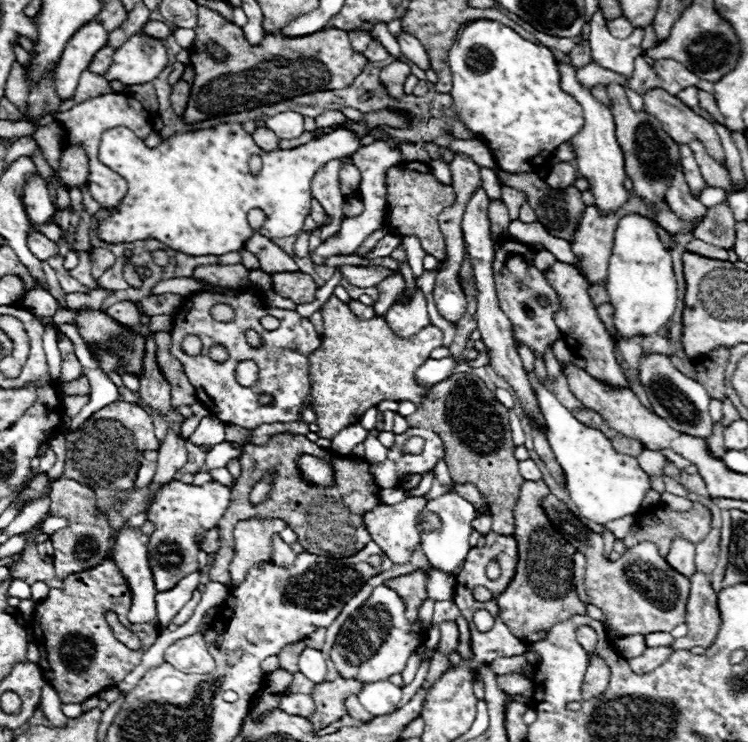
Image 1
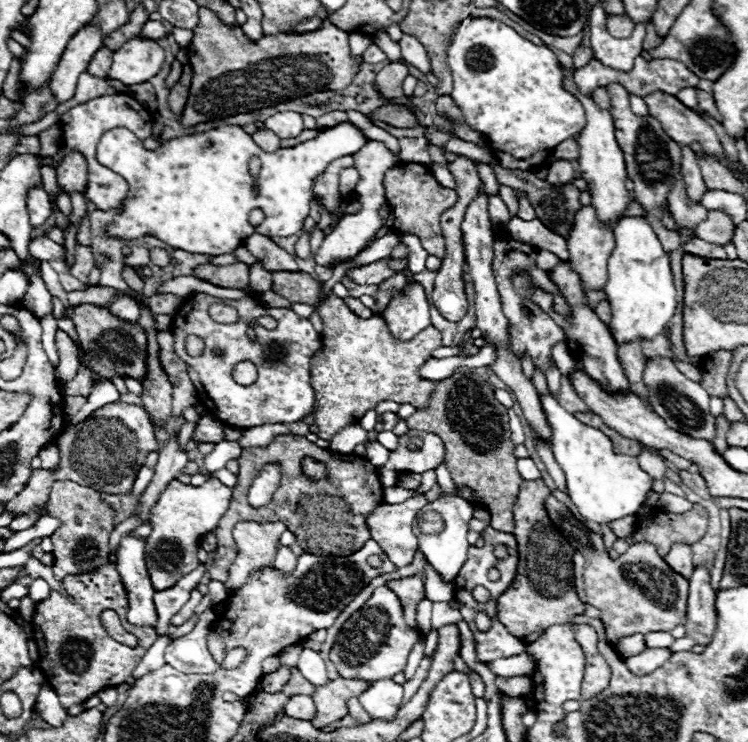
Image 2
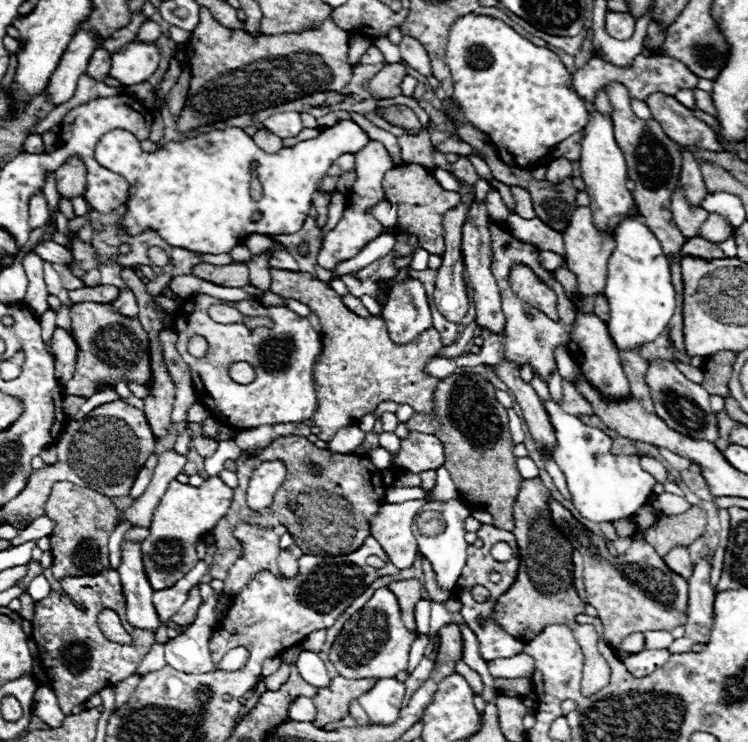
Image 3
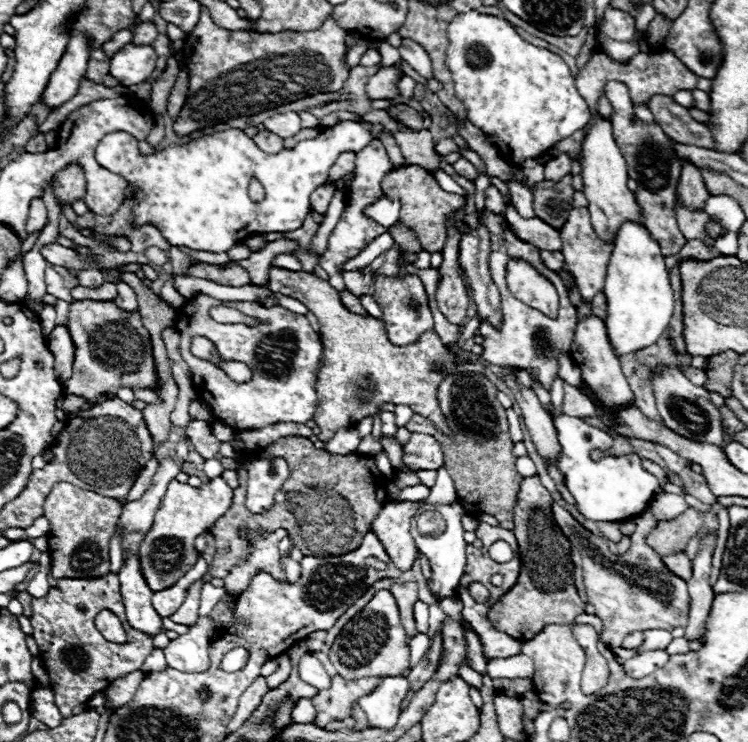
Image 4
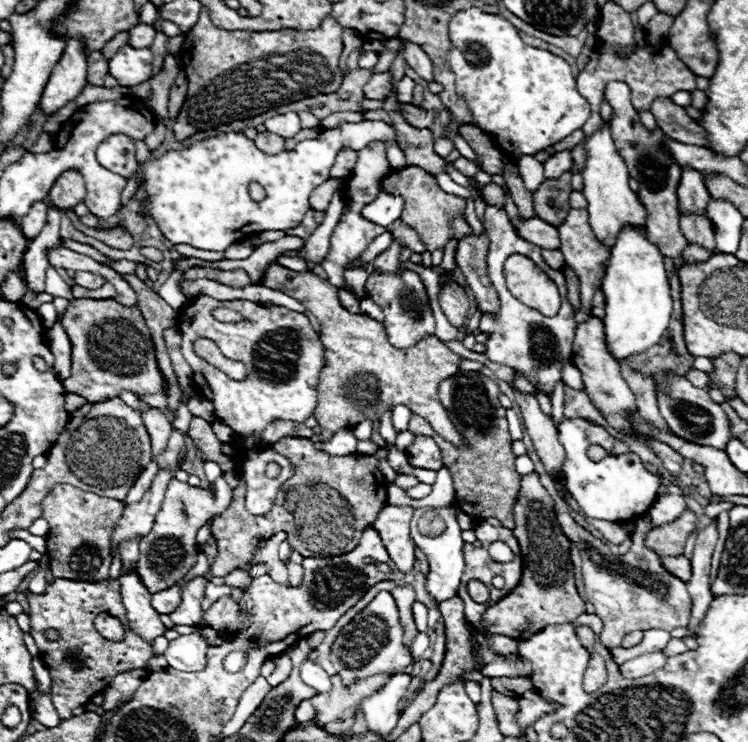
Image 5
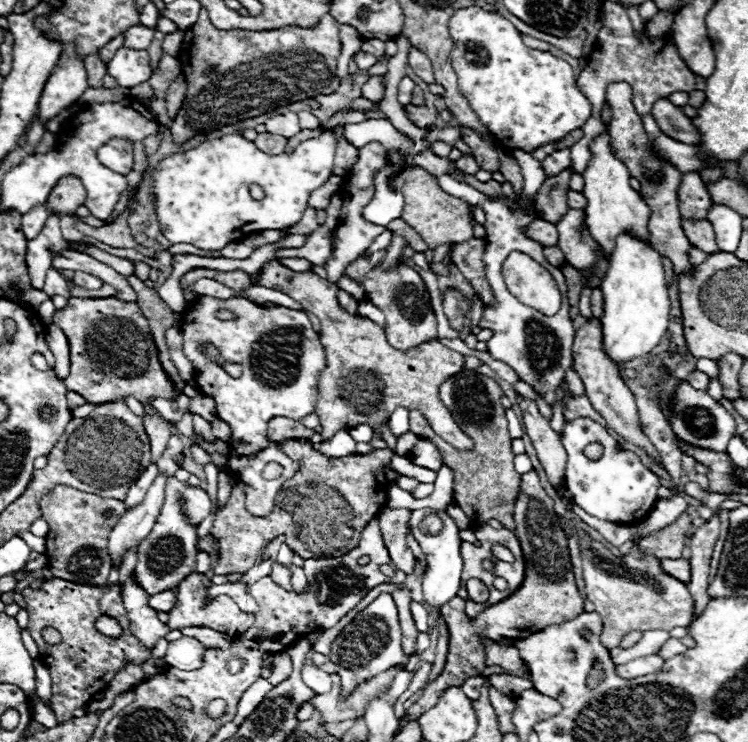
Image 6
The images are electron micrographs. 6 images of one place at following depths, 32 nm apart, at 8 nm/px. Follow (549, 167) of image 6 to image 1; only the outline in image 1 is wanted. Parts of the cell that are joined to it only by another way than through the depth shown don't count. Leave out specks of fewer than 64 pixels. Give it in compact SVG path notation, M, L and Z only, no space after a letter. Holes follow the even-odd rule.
M558 162L552 166L546 184L550 184L552 188L568 188L574 184L574 180L576 180L576 170L568 162Z

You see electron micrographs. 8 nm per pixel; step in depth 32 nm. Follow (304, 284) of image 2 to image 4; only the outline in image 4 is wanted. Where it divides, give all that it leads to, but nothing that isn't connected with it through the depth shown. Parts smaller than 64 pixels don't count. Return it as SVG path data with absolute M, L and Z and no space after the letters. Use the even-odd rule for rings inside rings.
M270 268L270 284L268 288L272 292L280 292L284 296L290 296L290 298L296 298L300 300L304 306L308 306L308 310L312 314L316 314L318 322L320 322L320 338L322 338L322 346L324 346L324 354L322 354L322 364L318 368L318 384L316 384L316 394L318 394L318 400L330 400L330 402L318 402L318 408L314 412L314 422L316 426L322 430L318 434L318 438L322 442L330 440L334 436L336 430L340 428L348 428L348 424L358 424L364 416L376 416L380 406L386 404L386 402L392 402L392 404L406 404L410 406L416 414L422 414L426 418L430 418L438 430L442 432L448 432L448 426L444 422L444 416L438 408L438 402L436 402L436 390L438 390L438 384L442 382L442 374L434 374L430 370L430 366L434 362L448 362L448 364L454 364L456 356L452 356L446 346L442 344L442 340L438 338L436 332L424 332L424 336L416 342L416 344L410 344L406 348L398 348L394 346L390 340L388 340L388 334L386 334L386 326L382 320L378 318L364 318L364 316L358 316L358 314L352 314L348 308L344 308L342 300L340 300L340 294L326 282L326 280L320 280L318 276L314 274L308 274L308 272L290 272L290 270L284 270L284 268Z

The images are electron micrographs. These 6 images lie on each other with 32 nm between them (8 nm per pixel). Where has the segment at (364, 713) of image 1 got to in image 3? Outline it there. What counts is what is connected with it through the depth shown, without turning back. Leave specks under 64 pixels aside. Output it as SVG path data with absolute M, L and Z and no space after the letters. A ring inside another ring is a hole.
M352 700L352 702L350 702L350 716L358 722L358 726L364 726L364 724L370 722L370 718L366 716L366 712L364 712L362 706L358 704L358 700Z

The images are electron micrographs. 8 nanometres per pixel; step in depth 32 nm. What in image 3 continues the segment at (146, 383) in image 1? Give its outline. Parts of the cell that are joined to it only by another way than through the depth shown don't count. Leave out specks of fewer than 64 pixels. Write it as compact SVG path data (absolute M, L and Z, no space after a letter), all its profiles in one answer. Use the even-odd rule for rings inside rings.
M166 366L154 368L154 380L148 384L148 390L152 398L144 400L144 412L148 416L154 436L158 438L168 432L170 412L172 412L172 402L174 402L174 384L170 380Z

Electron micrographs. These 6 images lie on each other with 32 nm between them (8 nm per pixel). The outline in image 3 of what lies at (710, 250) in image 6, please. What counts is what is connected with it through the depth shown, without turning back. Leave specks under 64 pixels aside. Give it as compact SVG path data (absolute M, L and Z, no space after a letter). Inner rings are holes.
M678 182L674 188L674 196L672 196L672 214L674 214L674 222L680 228L680 232L686 238L696 238L700 226L706 222L708 212L702 206L692 206L682 190L682 184Z

